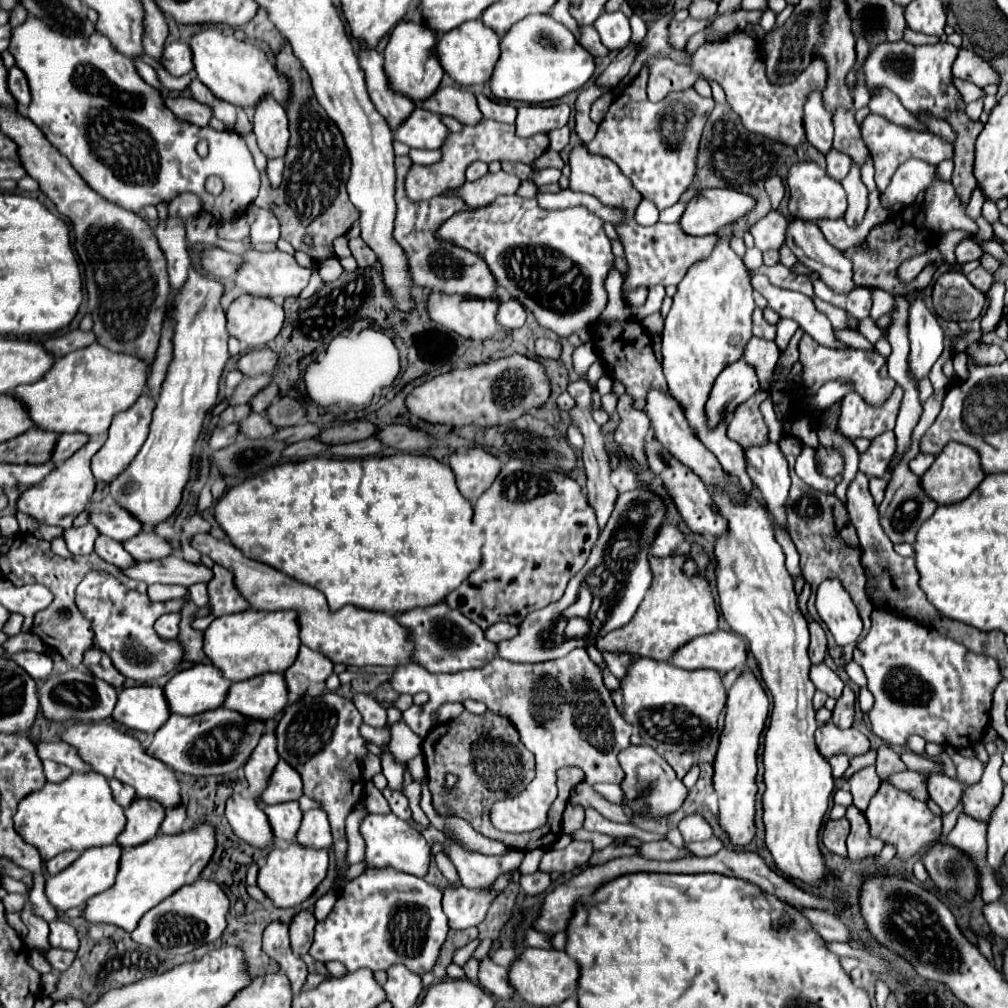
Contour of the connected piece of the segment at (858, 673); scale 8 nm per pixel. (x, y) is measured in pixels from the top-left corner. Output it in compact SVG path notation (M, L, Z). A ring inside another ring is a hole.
M851 661L849 665L845 665L845 671L847 671L847 675L851 677L851 681L855 681L859 687L867 687L867 683L865 683L865 673L861 671L861 667L857 667L855 661Z

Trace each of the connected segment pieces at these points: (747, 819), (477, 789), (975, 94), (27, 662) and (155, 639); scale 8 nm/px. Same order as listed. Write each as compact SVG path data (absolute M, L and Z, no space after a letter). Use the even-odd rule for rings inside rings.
M751 669L739 673L727 695L725 727L719 739L719 751L715 757L715 793L719 795L719 823L729 833L731 843L747 845L755 835L755 775L757 775L757 747L759 735L765 727L769 713L769 697Z
M465 711L453 721L435 725L429 731L429 735L423 739L423 753L425 753L425 765L427 765L429 791L433 797L441 795L441 801L443 801L443 797L449 797L449 815L457 815L457 817L471 821L477 831L481 831L483 835L487 835L491 839L503 841L503 843L511 845L513 849L533 849L535 841L547 843L547 839L551 839L551 829L561 829L561 813L569 801L571 789L585 779L585 773L579 767L559 769L559 773L557 773L559 795L551 807L547 825L541 827L543 829L541 835L539 835L539 831L537 831L537 835L535 835L535 831L517 835L517 833L497 831L489 823L491 803L501 799L501 781L533 779L533 763L535 763L533 753L521 743L517 729L513 729L513 723L509 723L509 719L505 719L503 715L495 715L493 711L485 711L483 715L473 715L473 713ZM511 763L521 763L523 771L511 771ZM447 773L453 773L459 779L457 785L453 787L453 791L443 787L443 777Z
M953 77L953 85L957 87L957 91L961 91L961 97L963 97L963 101L965 101L965 103L969 103L969 101L973 101L973 99L983 97L983 91L981 91L977 85L973 85L973 83L965 83L965 81L961 81L961 79Z
M21 651L11 655L11 659L15 663L19 663L19 667L23 667L35 681L39 679L47 679L53 673L53 661L47 653L35 653L35 651Z
M91 571L85 575L85 579L77 587L77 599L75 599L79 611L85 619L91 621L91 627L95 631L97 645L111 657L115 669L135 681L151 683L179 667L179 663L185 659L185 651L179 639L161 639L153 623L169 611L181 611L185 605L185 599L171 599L165 603L153 603L147 593L131 591L123 583L119 583L113 575L105 571Z

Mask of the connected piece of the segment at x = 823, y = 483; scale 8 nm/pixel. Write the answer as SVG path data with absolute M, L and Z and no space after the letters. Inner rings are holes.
M803 445L801 449L801 455L797 457L797 463L795 463L795 473L811 487L819 489L819 491L833 491L835 489L835 479L825 479L823 475L819 475L815 471L815 453L809 445Z

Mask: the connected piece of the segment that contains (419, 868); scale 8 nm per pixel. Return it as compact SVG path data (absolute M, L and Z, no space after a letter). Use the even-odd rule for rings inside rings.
M367 815L361 823L361 835L365 837L367 851L367 867L393 867L403 873L411 873L417 877L427 877L429 873L429 863L431 863L431 847L425 841L425 837L409 823L399 819L397 815Z

